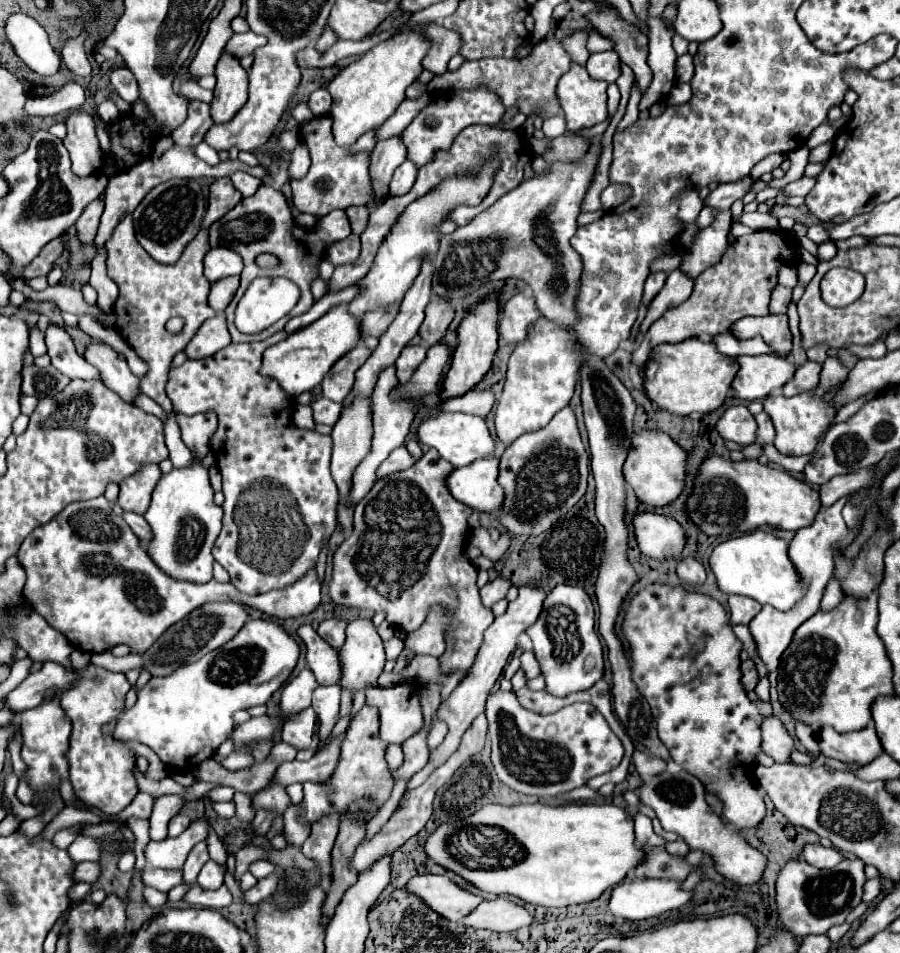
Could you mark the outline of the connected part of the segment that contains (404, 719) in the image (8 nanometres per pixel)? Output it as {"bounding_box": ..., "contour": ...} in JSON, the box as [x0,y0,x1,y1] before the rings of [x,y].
{"bounding_box":[366,687,422,743],"contour":[[[374,687],[366,691],[366,703],[378,709],[380,739],[384,739],[384,743],[402,743],[422,727],[422,711],[416,687]]]}

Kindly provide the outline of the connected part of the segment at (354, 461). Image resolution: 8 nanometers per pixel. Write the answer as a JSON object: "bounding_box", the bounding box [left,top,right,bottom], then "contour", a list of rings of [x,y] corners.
{"bounding_box":[332,397,372,531],"contour":[[[356,397],[354,403],[342,411],[338,423],[332,431],[334,447],[332,447],[332,477],[340,489],[340,505],[338,505],[338,521],[342,523],[344,531],[352,529],[352,509],[344,505],[348,491],[350,491],[350,479],[354,473],[354,467],[364,459],[364,455],[370,451],[370,439],[372,439],[372,421],[370,421],[370,399],[368,397]]]}

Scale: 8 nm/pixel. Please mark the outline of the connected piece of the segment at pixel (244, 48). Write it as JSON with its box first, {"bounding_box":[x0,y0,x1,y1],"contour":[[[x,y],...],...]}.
{"bounding_box":[224,31,266,59],"contour":[[[246,31],[246,33],[240,33],[240,35],[232,35],[232,37],[228,39],[228,43],[226,43],[224,53],[242,59],[242,57],[254,53],[256,47],[262,47],[264,41],[266,41],[266,37],[256,35],[256,33],[252,33],[252,31]]]}

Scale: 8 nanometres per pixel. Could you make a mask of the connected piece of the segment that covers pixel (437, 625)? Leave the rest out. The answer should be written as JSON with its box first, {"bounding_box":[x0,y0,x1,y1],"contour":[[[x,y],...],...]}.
{"bounding_box":[404,607,448,657],"contour":[[[434,607],[428,615],[428,619],[424,621],[424,625],[414,631],[408,633],[404,643],[406,649],[412,649],[414,653],[426,653],[426,655],[434,655],[440,657],[446,649],[446,627],[448,627],[448,617],[440,607]]]}

